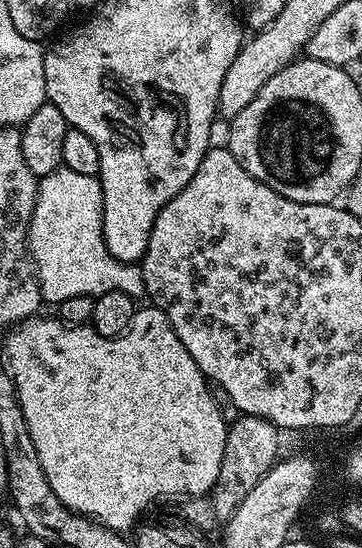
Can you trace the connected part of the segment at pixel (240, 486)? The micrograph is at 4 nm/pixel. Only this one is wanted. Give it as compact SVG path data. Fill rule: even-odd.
M239 415L238 419L227 427L224 456L220 458L220 474L208 493L218 522L230 519L236 506L244 502L248 490L252 490L252 486L256 486L256 482L260 482L260 478L264 478L266 471L279 459L278 436L280 429L259 416Z

